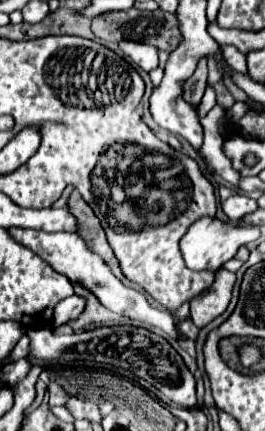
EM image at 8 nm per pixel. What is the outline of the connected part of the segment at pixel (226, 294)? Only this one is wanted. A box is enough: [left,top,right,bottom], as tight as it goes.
[190,269,236,327]

